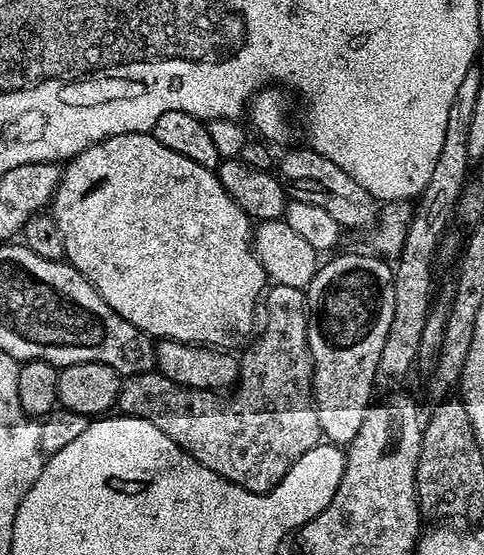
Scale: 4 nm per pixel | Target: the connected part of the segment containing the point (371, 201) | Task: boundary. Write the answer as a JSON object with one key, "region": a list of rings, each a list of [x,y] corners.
{"region":[[[302,146],[291,149],[282,160],[280,157],[276,161],[275,175],[284,186],[289,200],[312,202],[314,206],[323,206],[323,210],[327,210],[327,214],[331,214],[331,218],[335,218],[335,222],[339,222],[342,229],[369,230],[376,225],[379,201],[371,194],[367,194],[367,190],[363,190],[363,186],[359,186],[355,178],[343,174],[343,170],[335,166],[335,162],[323,158],[323,154],[319,154],[314,148]]]}

